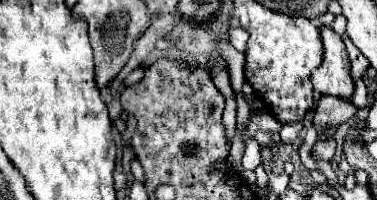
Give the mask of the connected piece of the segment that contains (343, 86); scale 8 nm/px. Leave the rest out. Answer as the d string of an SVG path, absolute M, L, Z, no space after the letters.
M320 26L320 36L324 44L324 58L322 64L312 70L310 82L320 94L342 96L350 100L354 92L354 80L350 78L350 60L346 46L330 26Z

